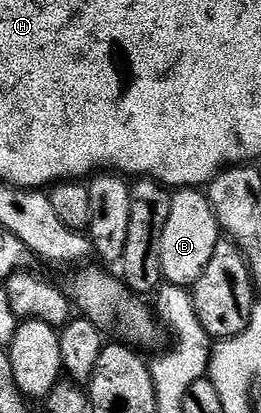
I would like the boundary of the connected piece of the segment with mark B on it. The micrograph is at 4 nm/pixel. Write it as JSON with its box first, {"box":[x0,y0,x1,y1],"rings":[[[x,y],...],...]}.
{"box":[156,188,222,286],"rings":[[[181,188],[171,193],[168,212],[158,228],[156,254],[160,262],[160,275],[169,284],[191,286],[202,274],[214,246],[222,238],[222,229],[212,212],[207,195],[196,188]]]}

